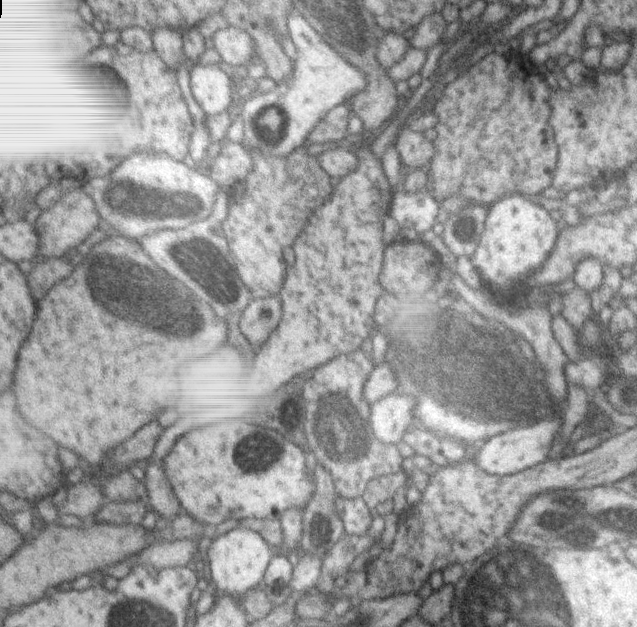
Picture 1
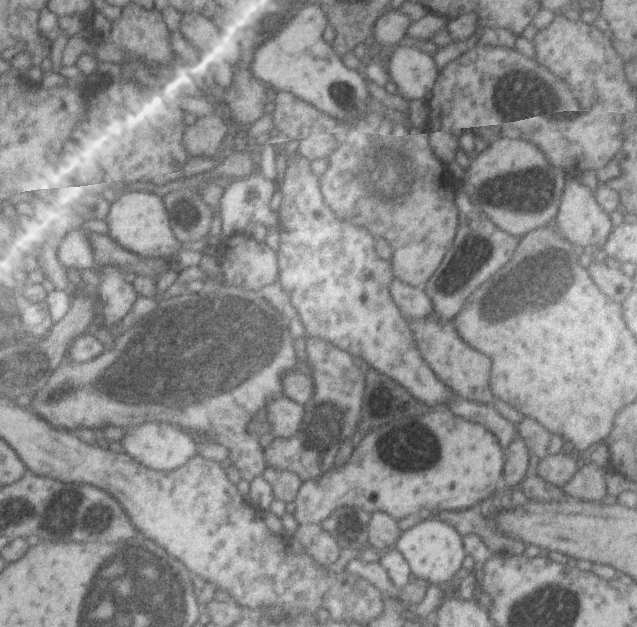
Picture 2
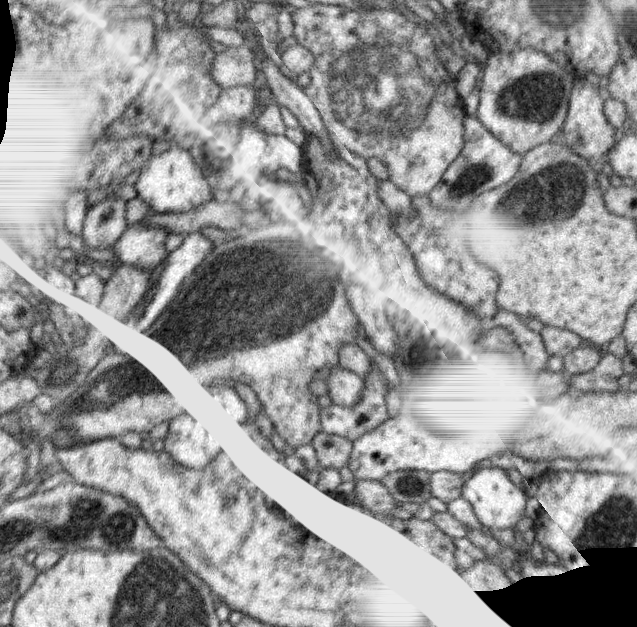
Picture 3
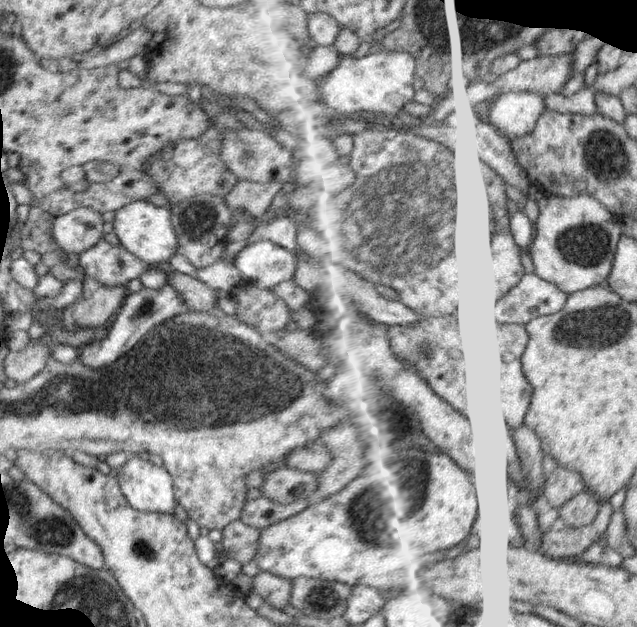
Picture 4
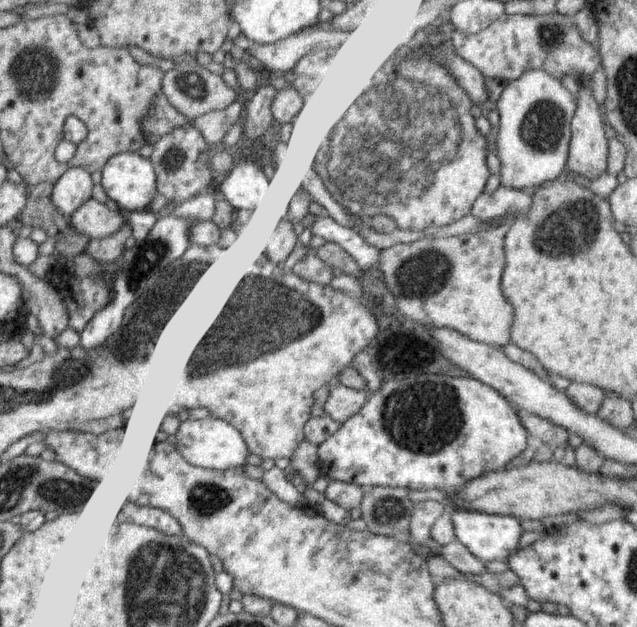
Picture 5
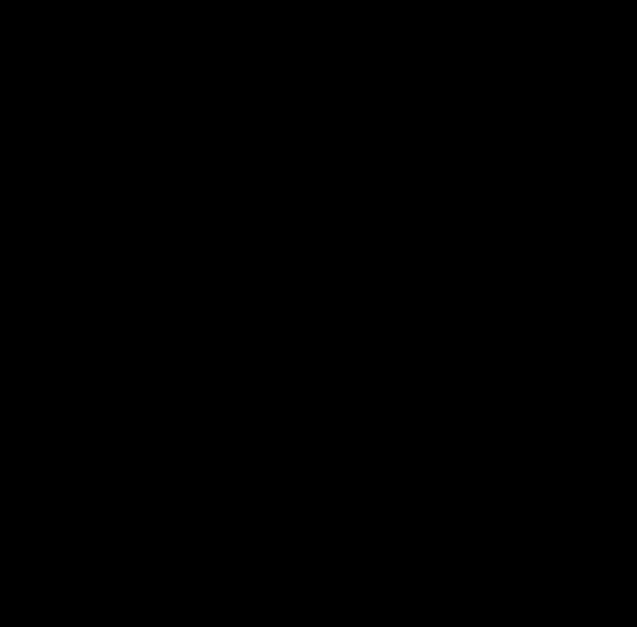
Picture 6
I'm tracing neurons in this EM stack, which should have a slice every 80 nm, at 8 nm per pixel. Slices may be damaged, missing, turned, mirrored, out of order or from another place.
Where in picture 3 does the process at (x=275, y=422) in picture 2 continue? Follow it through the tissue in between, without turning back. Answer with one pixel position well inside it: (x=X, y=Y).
(x=344, y=387)

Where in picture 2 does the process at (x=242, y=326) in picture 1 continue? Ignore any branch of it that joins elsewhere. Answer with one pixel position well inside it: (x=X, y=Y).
(x=414, y=303)

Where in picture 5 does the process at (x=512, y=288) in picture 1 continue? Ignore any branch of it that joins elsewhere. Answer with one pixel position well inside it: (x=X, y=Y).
(x=130, y=179)

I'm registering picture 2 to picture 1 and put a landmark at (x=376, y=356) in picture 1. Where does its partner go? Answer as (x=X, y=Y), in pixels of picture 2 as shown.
(x=285, y=350)

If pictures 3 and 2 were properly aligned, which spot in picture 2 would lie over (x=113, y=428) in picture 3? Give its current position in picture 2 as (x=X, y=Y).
(x=72, y=429)

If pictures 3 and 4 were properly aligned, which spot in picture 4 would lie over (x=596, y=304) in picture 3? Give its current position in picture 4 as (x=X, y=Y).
(x=609, y=450)

